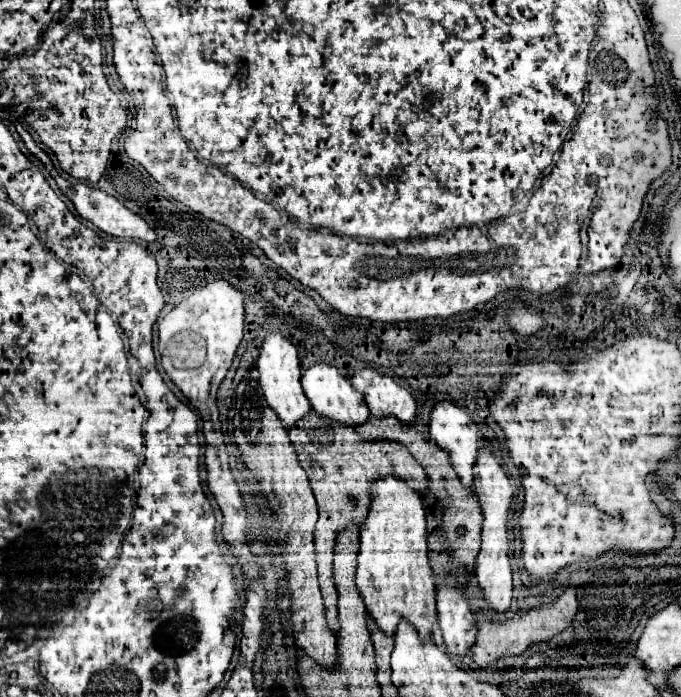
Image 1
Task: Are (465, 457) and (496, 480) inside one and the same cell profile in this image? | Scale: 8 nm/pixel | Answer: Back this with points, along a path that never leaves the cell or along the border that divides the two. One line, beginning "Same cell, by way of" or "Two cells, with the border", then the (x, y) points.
Two cells, with the border (474, 493), (473, 468), (475, 467), (476, 457), (478, 456), (478, 451), (480, 450), (482, 444)

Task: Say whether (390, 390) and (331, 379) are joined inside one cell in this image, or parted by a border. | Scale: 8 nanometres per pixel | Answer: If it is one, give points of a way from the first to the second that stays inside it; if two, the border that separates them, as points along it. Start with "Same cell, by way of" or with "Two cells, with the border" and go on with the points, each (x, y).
Two cells, with the border (351, 379), (351, 384), (353, 385), (353, 388), (356, 388), (363, 395), (363, 400), (366, 400), (367, 408), (369, 408), (370, 412), (370, 417)

